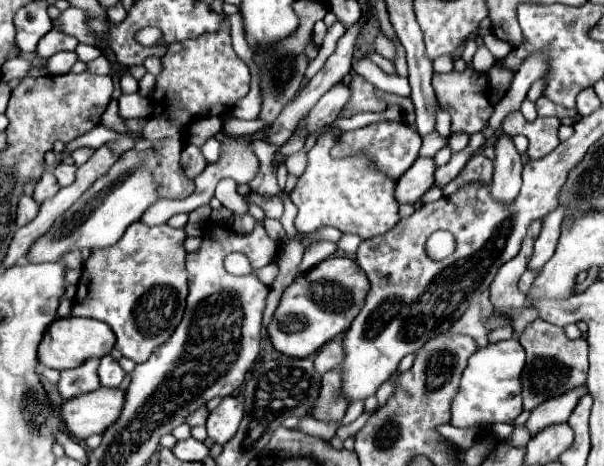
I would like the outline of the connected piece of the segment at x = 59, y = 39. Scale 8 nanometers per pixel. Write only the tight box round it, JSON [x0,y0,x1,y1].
[35,29,79,59]

